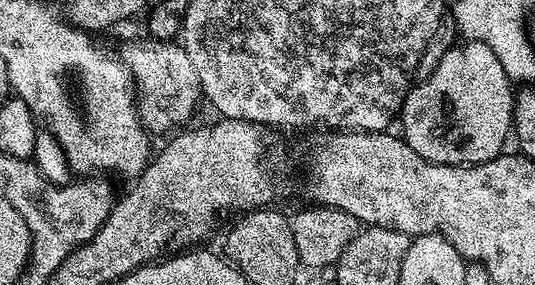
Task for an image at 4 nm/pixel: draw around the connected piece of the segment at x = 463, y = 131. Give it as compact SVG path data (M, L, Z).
M461 42L458 48L447 49L442 54L441 61L434 66L433 73L426 80L419 80L410 87L408 94L405 96L405 103L401 105L399 113L399 125L401 124L402 130L400 129L400 131L403 133L403 139L406 144L411 146L411 150L415 150L415 154L419 154L423 159L429 160L433 164L468 166L471 164L482 164L484 160L492 160L493 157L500 156L506 151L505 139L510 139L511 129L513 127L513 98L515 88L512 88L511 79L504 72L498 58L496 58L495 54L492 53L492 50L487 45L478 42Z

